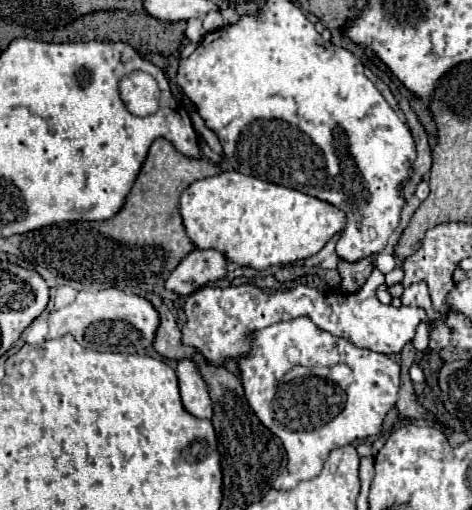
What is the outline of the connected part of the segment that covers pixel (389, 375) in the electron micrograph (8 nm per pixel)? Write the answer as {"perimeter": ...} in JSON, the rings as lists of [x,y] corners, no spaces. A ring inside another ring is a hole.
{"perimeter":[[[307,317],[275,323],[271,327],[251,333],[251,353],[239,359],[239,369],[245,397],[251,409],[261,419],[261,423],[283,441],[283,447],[287,451],[287,467],[273,481],[273,487],[279,491],[289,491],[299,481],[317,477],[323,469],[327,455],[333,449],[349,445],[355,439],[381,435],[383,419],[395,407],[399,391],[397,361],[369,349],[359,349],[331,333],[319,331]]]}

